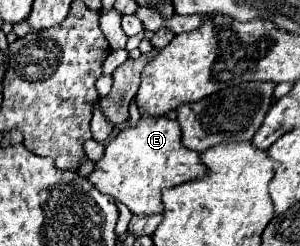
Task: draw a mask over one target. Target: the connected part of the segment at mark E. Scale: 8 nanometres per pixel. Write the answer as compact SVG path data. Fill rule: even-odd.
M141 115L137 127L121 129L119 135L105 145L105 157L95 163L95 171L89 181L101 193L111 195L127 205L133 215L155 215L163 211L163 189L177 187L185 181L203 179L205 171L207 167L201 161L201 153L183 145L181 127L177 121L167 117L151 119Z

